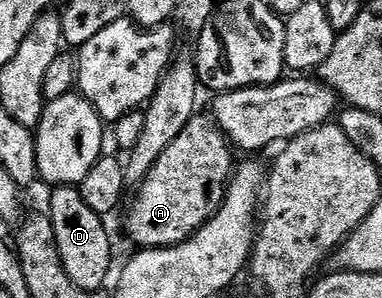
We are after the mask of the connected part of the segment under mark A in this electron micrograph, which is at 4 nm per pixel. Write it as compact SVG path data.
M196 116L189 120L185 128L181 128L181 136L161 152L161 160L153 164L149 176L139 183L135 203L127 214L127 234L139 248L158 248L160 246L176 246L189 236L198 232L204 224L219 211L219 205L227 195L227 184L237 165L233 147L227 141L227 135L220 130L214 117Z

